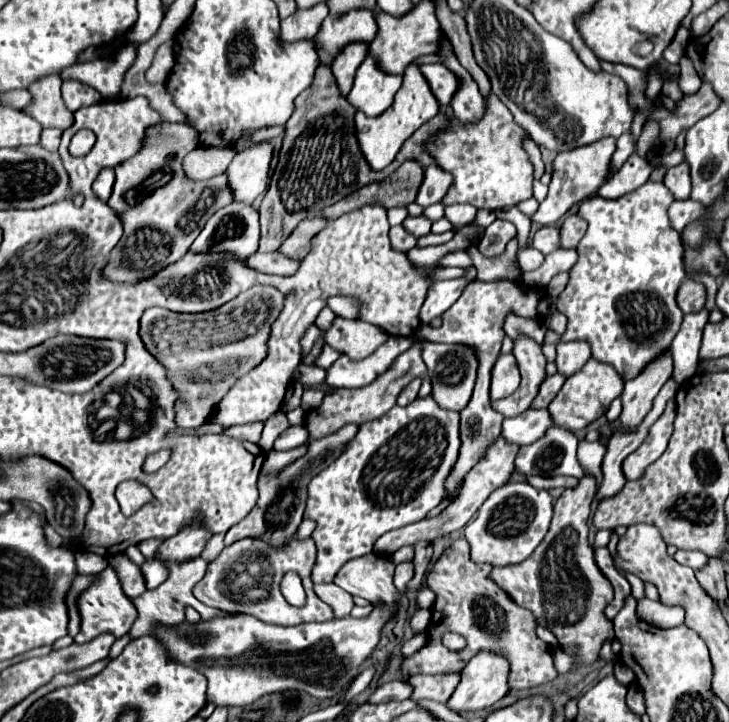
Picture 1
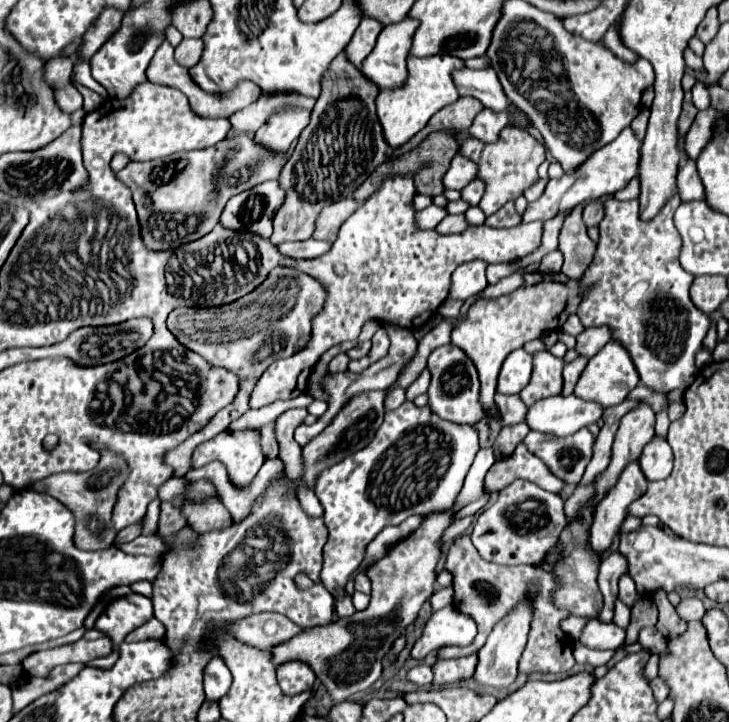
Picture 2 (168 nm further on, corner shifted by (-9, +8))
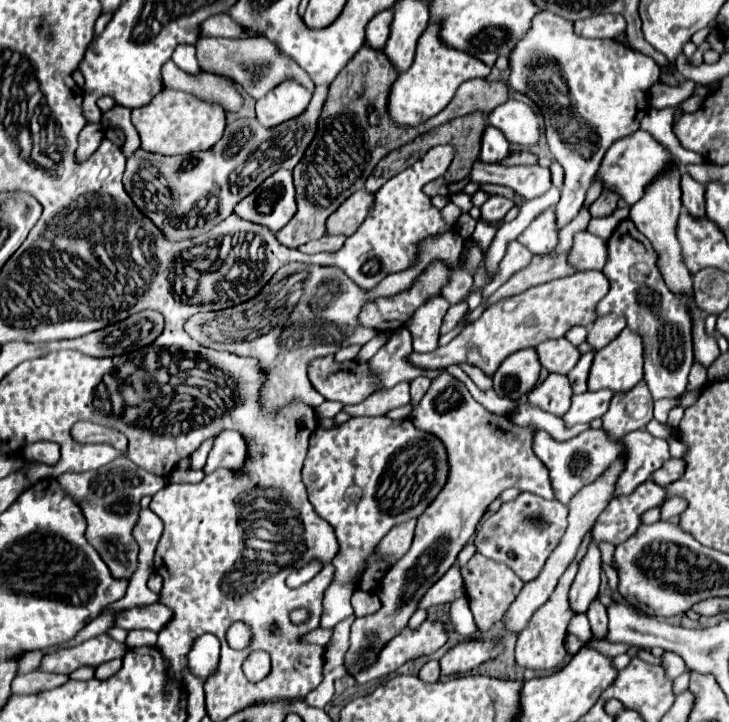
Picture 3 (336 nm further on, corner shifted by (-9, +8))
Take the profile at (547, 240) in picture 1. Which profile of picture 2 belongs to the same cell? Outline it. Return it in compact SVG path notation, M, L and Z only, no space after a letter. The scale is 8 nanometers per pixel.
M578 205L572 209L568 219L564 219L564 229L560 229L560 251L564 253L562 273L570 279L580 279L594 255L594 241L586 235L586 227L582 223L582 209Z

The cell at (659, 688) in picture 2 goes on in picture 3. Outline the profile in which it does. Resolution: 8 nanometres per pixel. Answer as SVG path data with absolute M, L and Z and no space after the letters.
M666 651L666 653L662 655L662 667L664 667L668 679L676 679L676 677L682 675L684 669L686 669L682 657L680 657L678 653L672 653L672 651Z

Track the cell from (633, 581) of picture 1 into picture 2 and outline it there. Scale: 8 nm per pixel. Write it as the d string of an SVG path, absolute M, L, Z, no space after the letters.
M656 589L654 593L652 593L652 601L654 601L654 605L658 607L658 611L660 611L660 621L658 621L658 631L666 637L666 639L670 639L670 637L674 637L674 635L680 635L682 631L686 631L686 621L682 621L680 617L678 617L678 613L674 611L674 607L672 607L672 603L666 599L666 591L664 589Z

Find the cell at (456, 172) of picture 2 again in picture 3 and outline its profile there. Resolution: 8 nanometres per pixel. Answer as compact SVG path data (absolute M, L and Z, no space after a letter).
M482 161L474 163L472 181L504 185L520 193L524 199L534 199L552 187L550 169L542 165L488 165Z

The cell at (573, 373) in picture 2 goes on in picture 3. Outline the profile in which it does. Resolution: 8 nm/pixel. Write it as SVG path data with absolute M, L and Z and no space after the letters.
M584 353L584 355L580 357L580 361L576 363L576 367L568 373L568 379L570 379L570 383L572 383L574 393L586 393L586 391L588 391L586 381L588 381L588 373L590 373L592 359L594 359L594 353Z

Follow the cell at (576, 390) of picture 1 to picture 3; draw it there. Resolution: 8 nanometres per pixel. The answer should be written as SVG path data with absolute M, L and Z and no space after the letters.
M626 327L608 347L596 351L588 391L630 391L642 379L642 365L642 337Z

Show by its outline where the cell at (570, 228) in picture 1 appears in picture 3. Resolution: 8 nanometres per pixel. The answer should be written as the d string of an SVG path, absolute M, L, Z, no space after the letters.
M602 189L602 195L590 205L592 217L606 217L606 215L610 215L618 207L618 201L620 201L620 195L616 195L616 191Z

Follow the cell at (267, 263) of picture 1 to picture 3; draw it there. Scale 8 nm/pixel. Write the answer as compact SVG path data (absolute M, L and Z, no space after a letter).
M324 235L322 239L316 239L316 241L308 241L306 245L302 245L302 247L298 247L298 251L302 251L302 253L308 253L308 255L312 255L312 253L334 253L336 249L340 249L342 245L344 245L344 241L346 241L346 235Z

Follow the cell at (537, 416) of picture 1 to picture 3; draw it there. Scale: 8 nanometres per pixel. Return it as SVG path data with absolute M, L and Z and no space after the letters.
M602 389L602 391L594 391L594 393L586 391L582 395L574 395L570 411L564 415L566 425L590 423L592 419L602 417L608 411L612 395L614 393L610 389Z

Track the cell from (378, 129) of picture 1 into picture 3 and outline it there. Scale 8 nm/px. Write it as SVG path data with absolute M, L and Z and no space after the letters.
M428 25L424 35L418 41L416 57L412 67L406 73L400 73L396 83L390 91L390 115L400 125L418 125L440 113L454 97L456 89L474 77L488 77L490 67L484 65L480 59L472 57L470 53L464 53L460 49L452 49L440 41L440 25Z

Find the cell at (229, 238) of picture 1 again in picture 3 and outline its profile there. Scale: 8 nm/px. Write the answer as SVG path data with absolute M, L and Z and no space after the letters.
M278 169L254 193L244 197L234 213L246 221L268 227L278 233L296 213L296 189L292 171Z

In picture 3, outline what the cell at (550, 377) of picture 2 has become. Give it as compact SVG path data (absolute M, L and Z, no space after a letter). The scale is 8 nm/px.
M550 373L544 383L540 383L534 391L530 391L528 403L556 417L564 417L564 413L570 409L570 397L572 397L572 387L568 377Z

